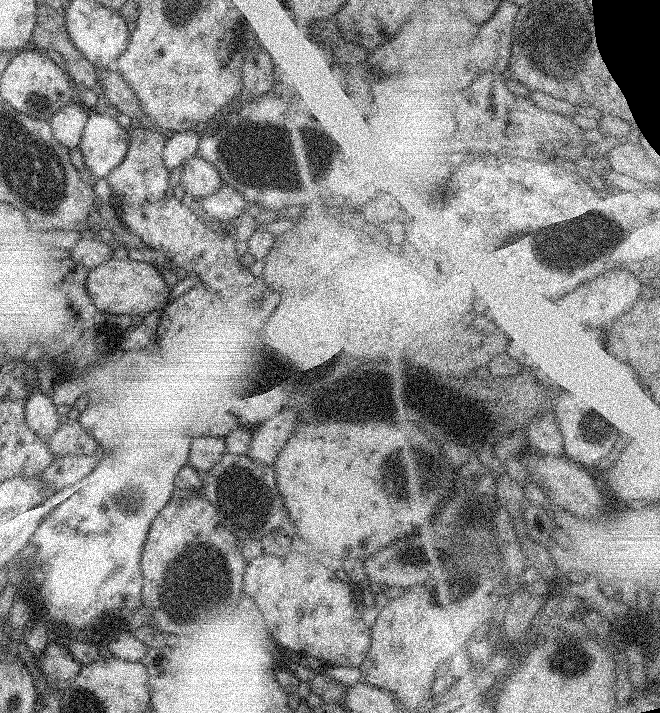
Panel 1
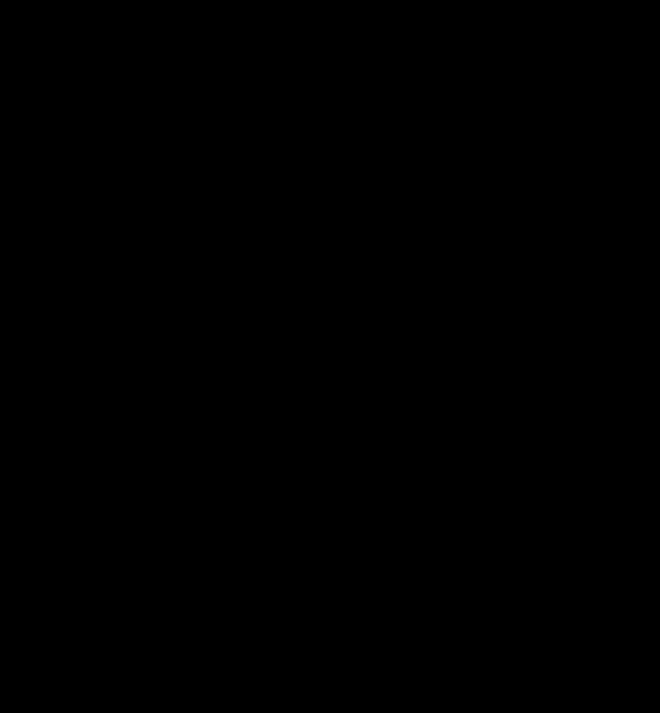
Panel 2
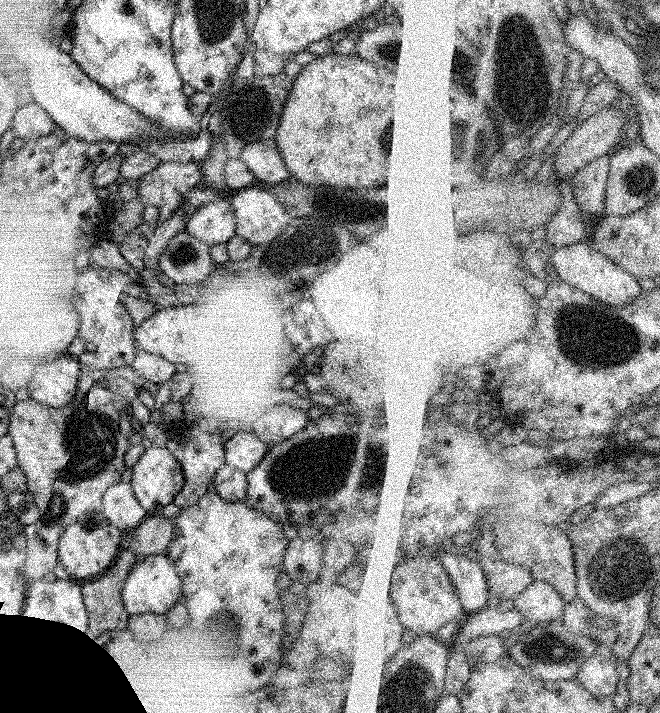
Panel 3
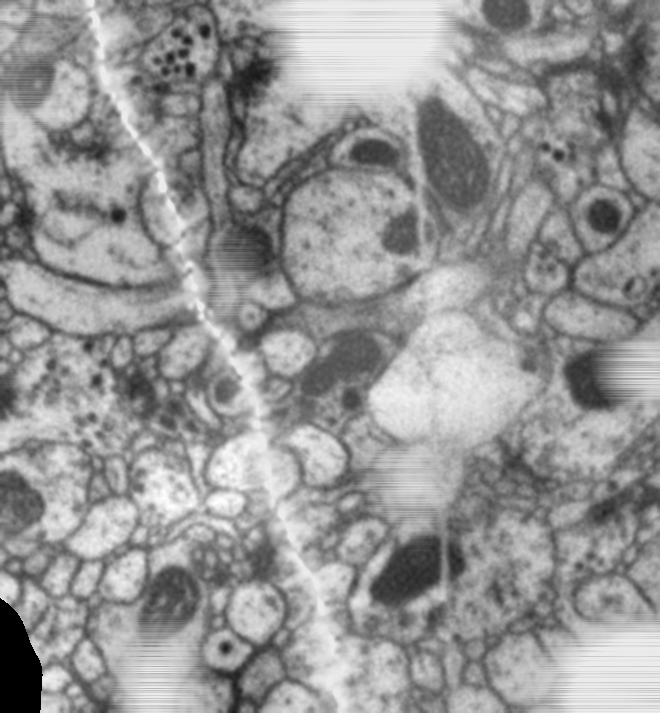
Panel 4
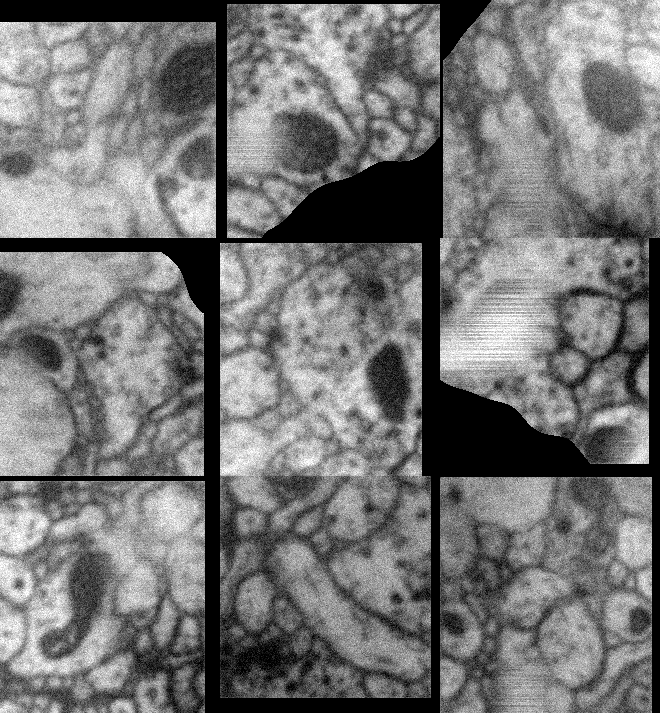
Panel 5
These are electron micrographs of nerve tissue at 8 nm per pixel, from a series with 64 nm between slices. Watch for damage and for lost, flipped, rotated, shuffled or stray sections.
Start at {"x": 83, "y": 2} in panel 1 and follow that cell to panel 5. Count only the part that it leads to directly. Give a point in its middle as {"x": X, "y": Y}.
{"x": 594, "y": 324}

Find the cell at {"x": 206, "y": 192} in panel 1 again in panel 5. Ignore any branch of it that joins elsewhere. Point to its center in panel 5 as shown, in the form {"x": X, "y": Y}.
{"x": 448, "y": 680}

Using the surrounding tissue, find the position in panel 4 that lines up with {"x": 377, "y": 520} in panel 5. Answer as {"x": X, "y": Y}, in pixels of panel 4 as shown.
{"x": 152, "y": 209}

